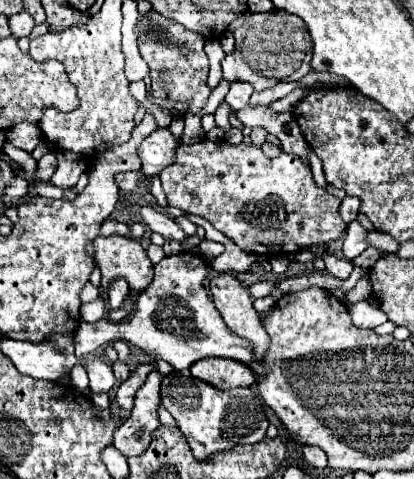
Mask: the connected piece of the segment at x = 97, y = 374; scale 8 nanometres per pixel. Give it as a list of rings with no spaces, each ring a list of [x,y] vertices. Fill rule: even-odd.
[[[101,358],[83,360],[83,366],[89,374],[91,392],[109,392],[115,386],[115,376],[113,376],[111,364],[107,364],[105,360],[101,360]]]

